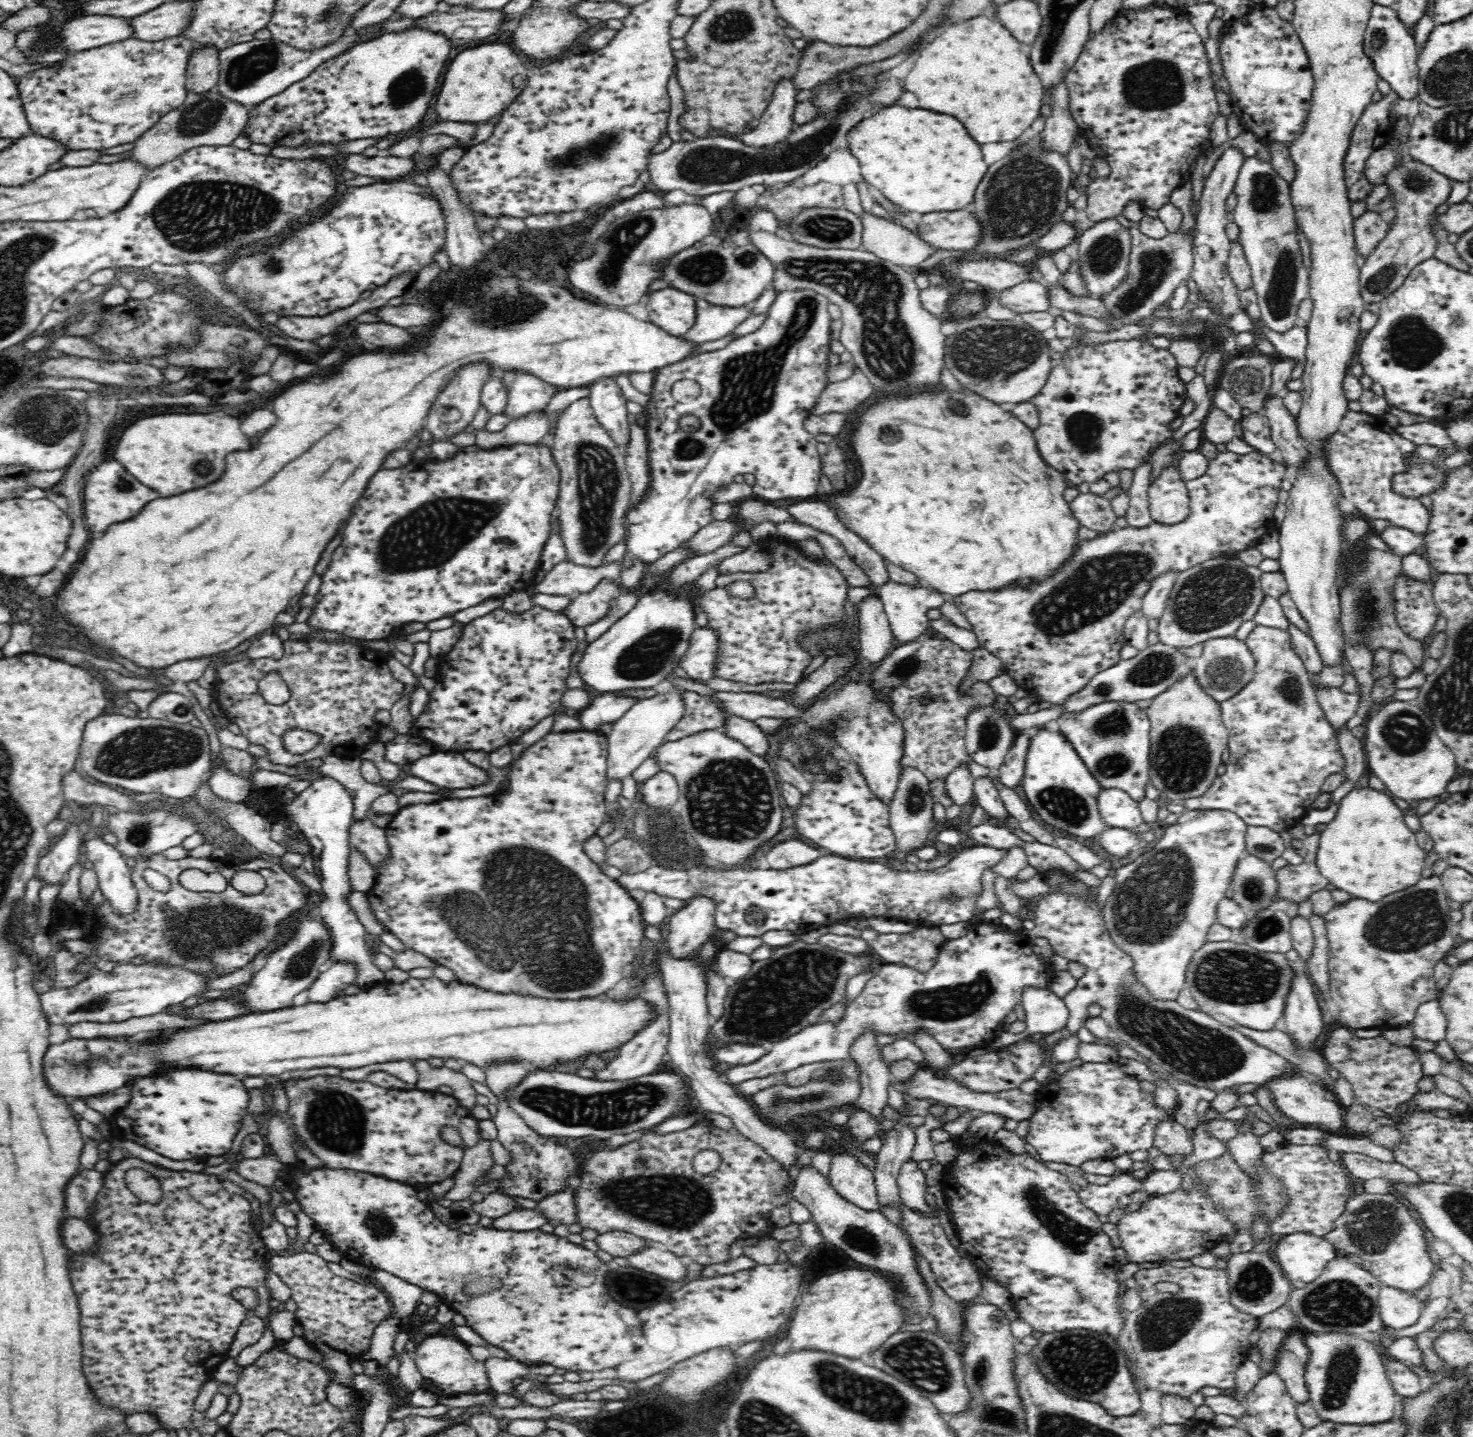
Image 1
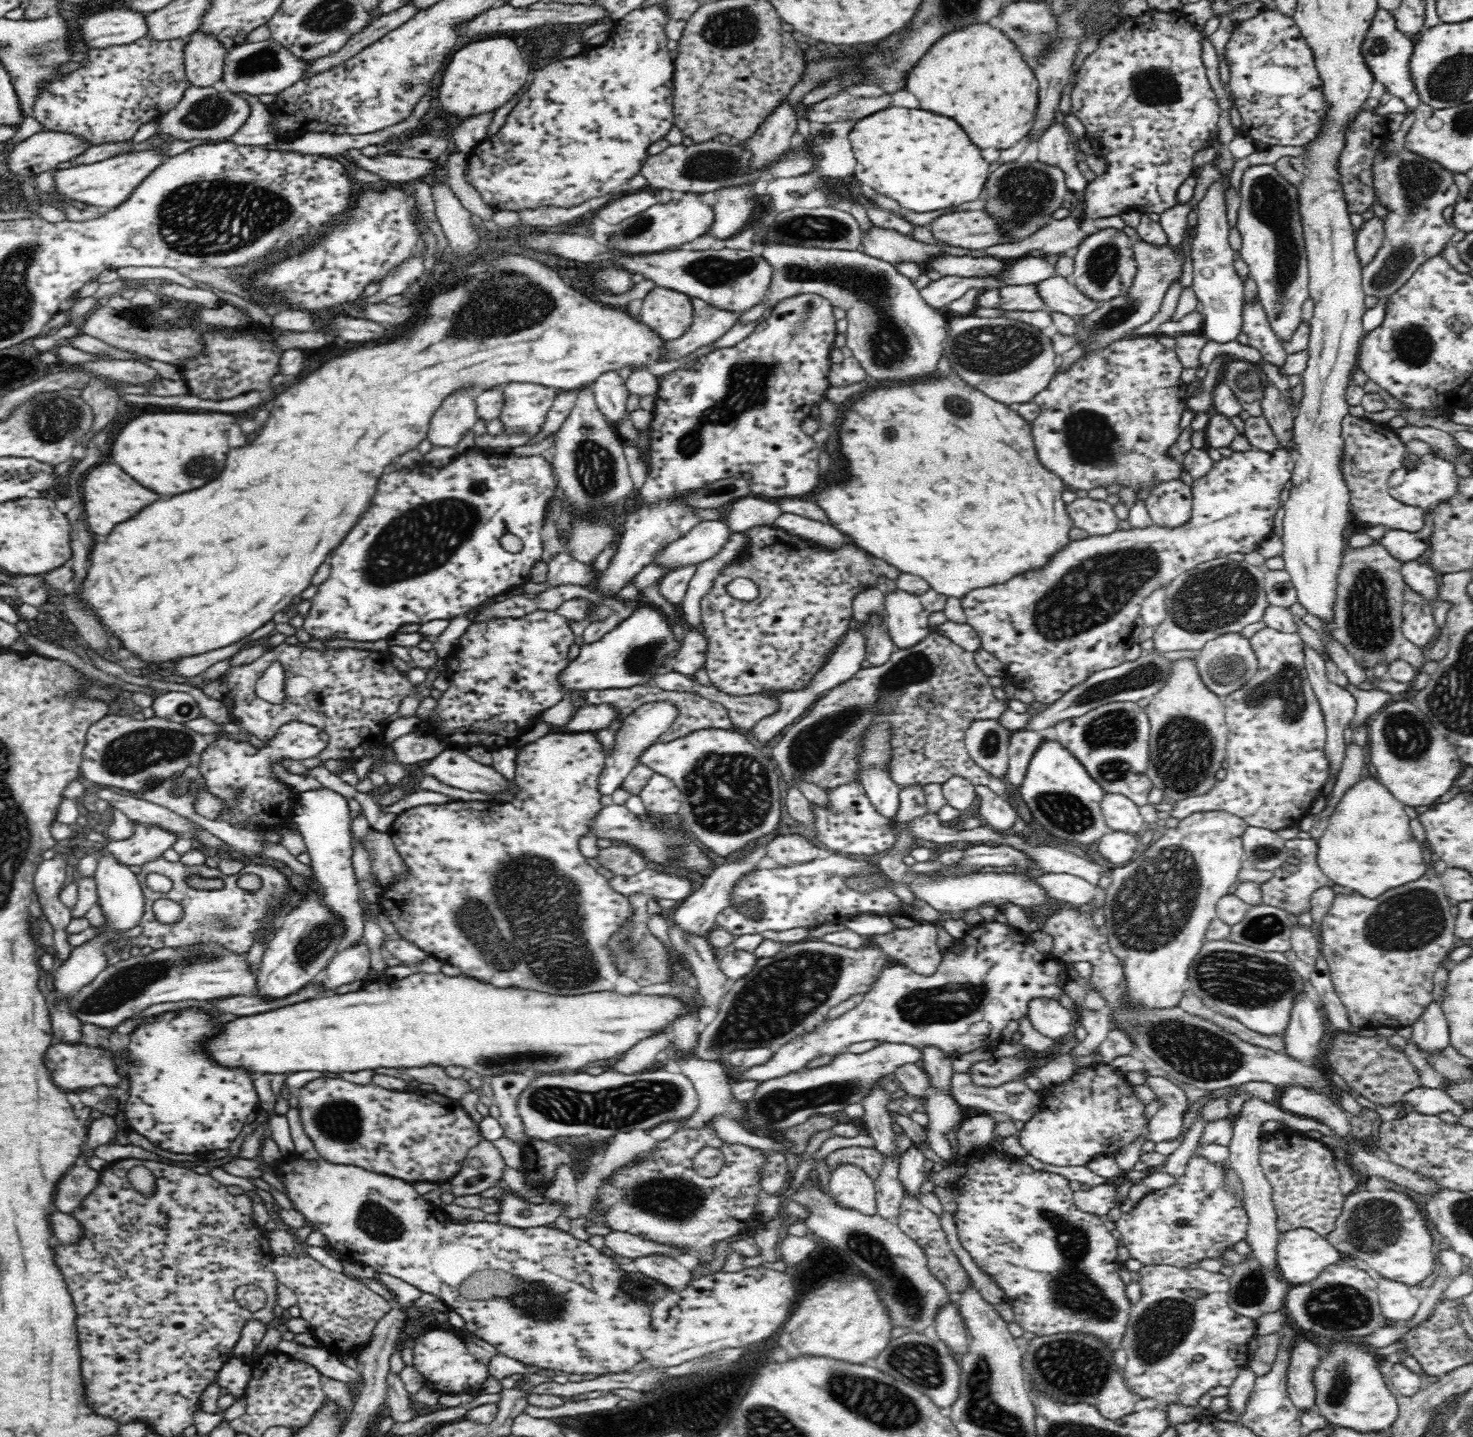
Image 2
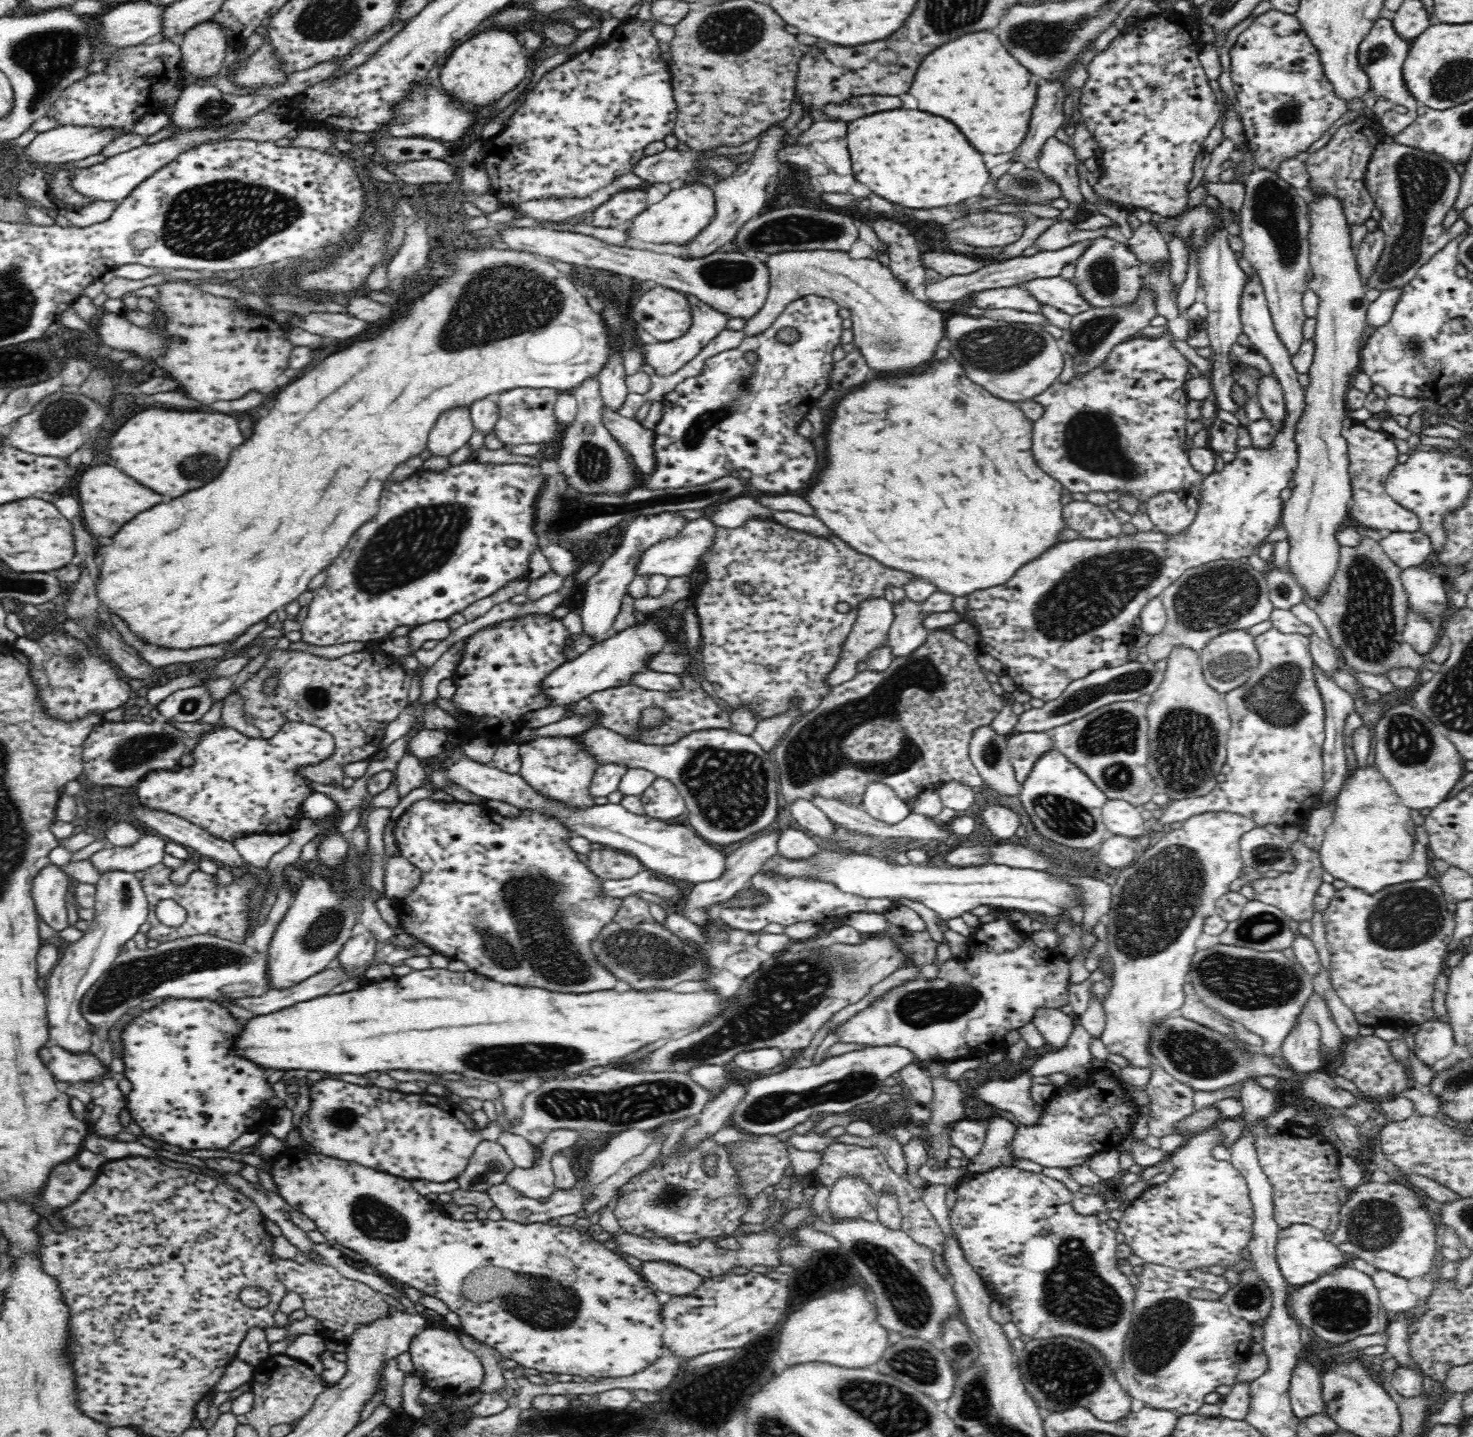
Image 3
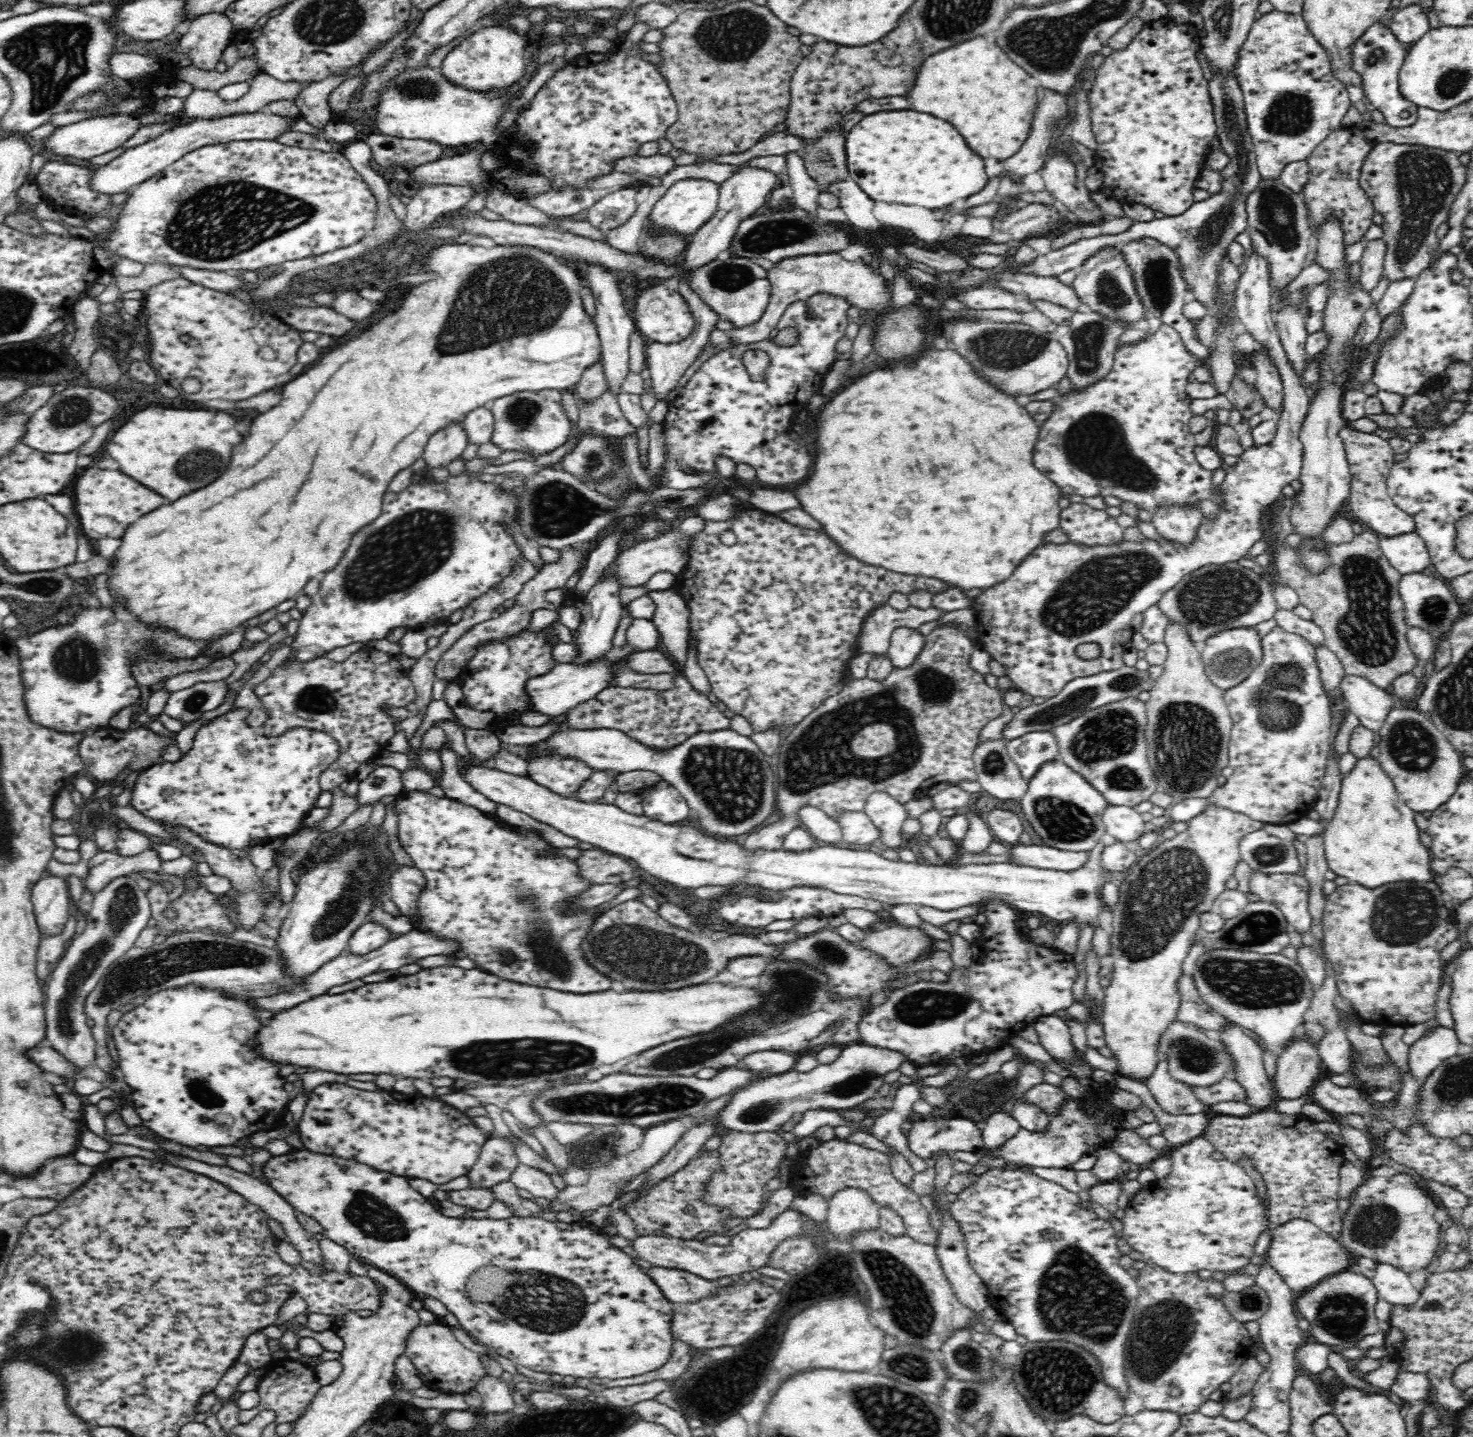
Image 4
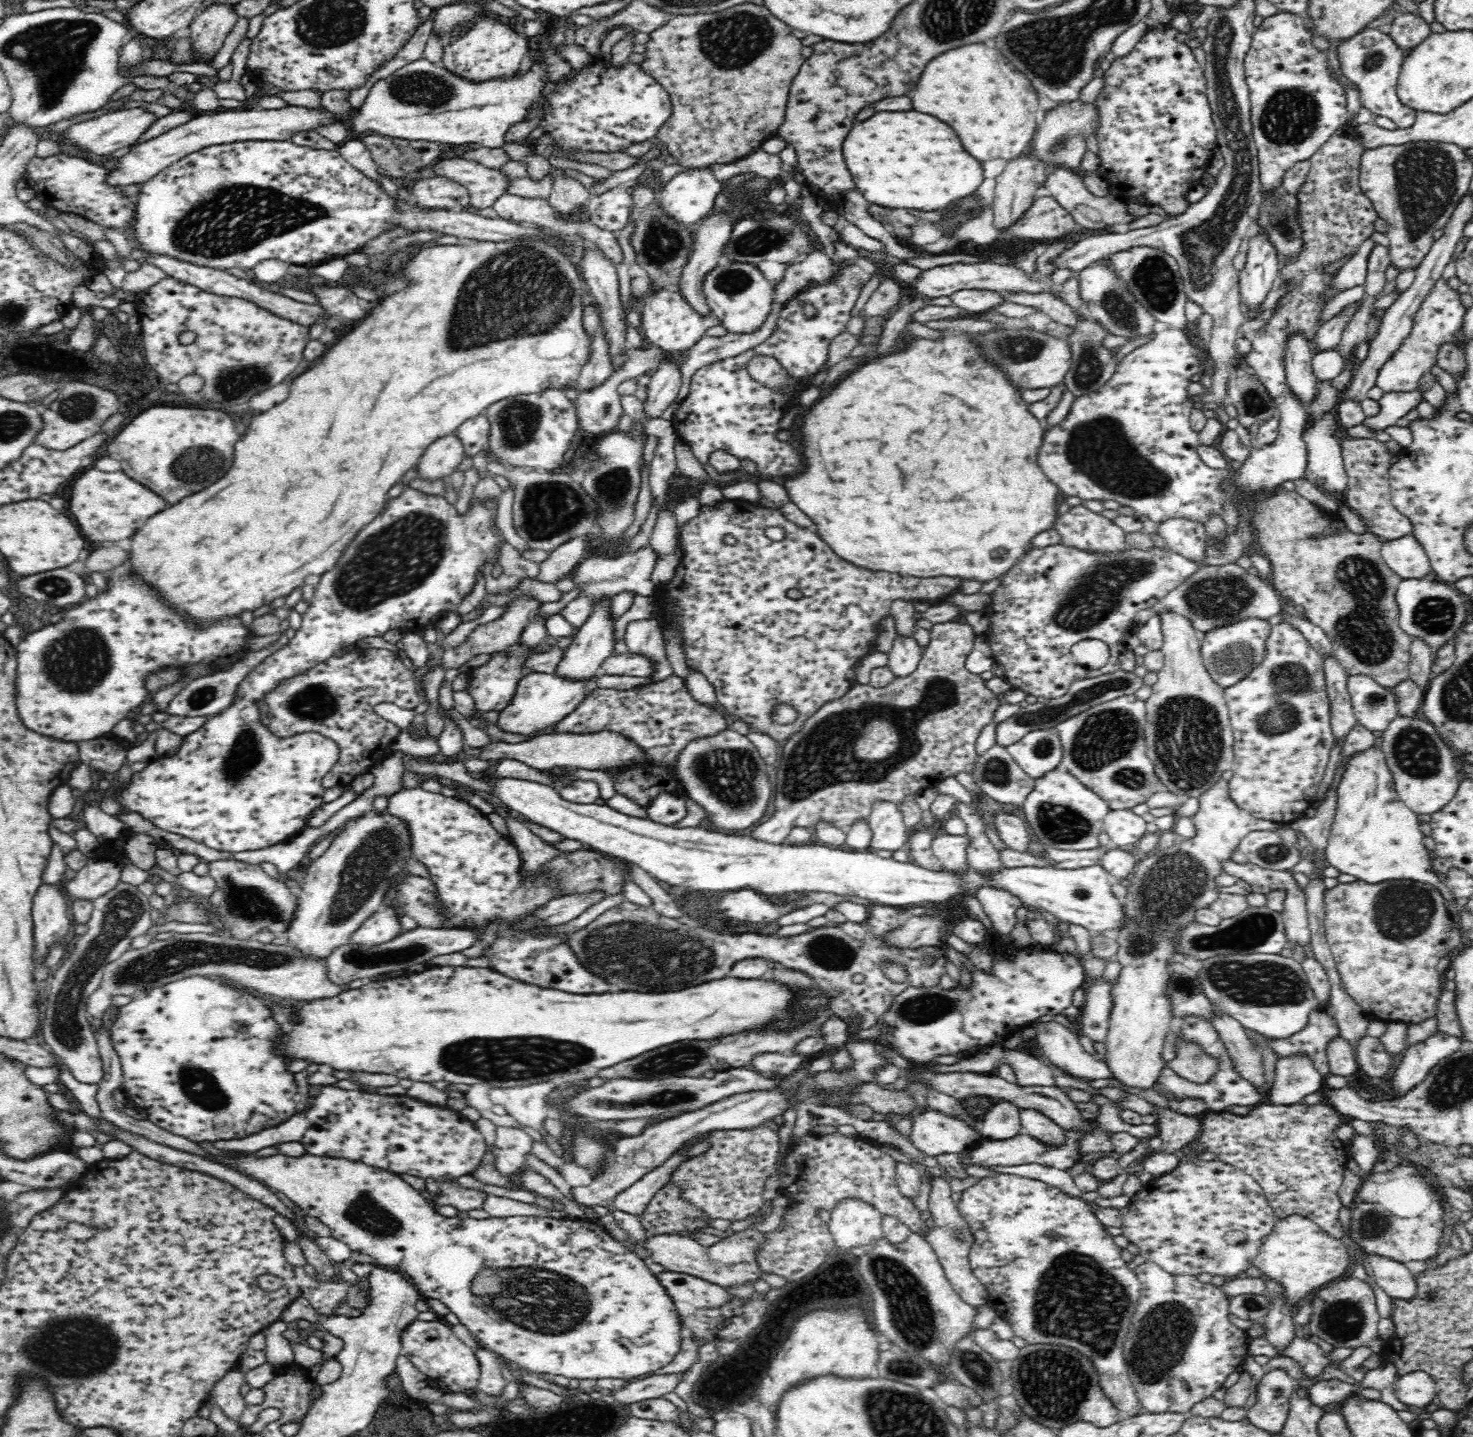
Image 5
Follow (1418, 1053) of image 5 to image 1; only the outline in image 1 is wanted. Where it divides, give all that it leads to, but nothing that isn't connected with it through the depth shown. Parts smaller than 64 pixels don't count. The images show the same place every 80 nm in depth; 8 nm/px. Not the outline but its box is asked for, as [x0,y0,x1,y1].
[1409,998,1447,1044]

